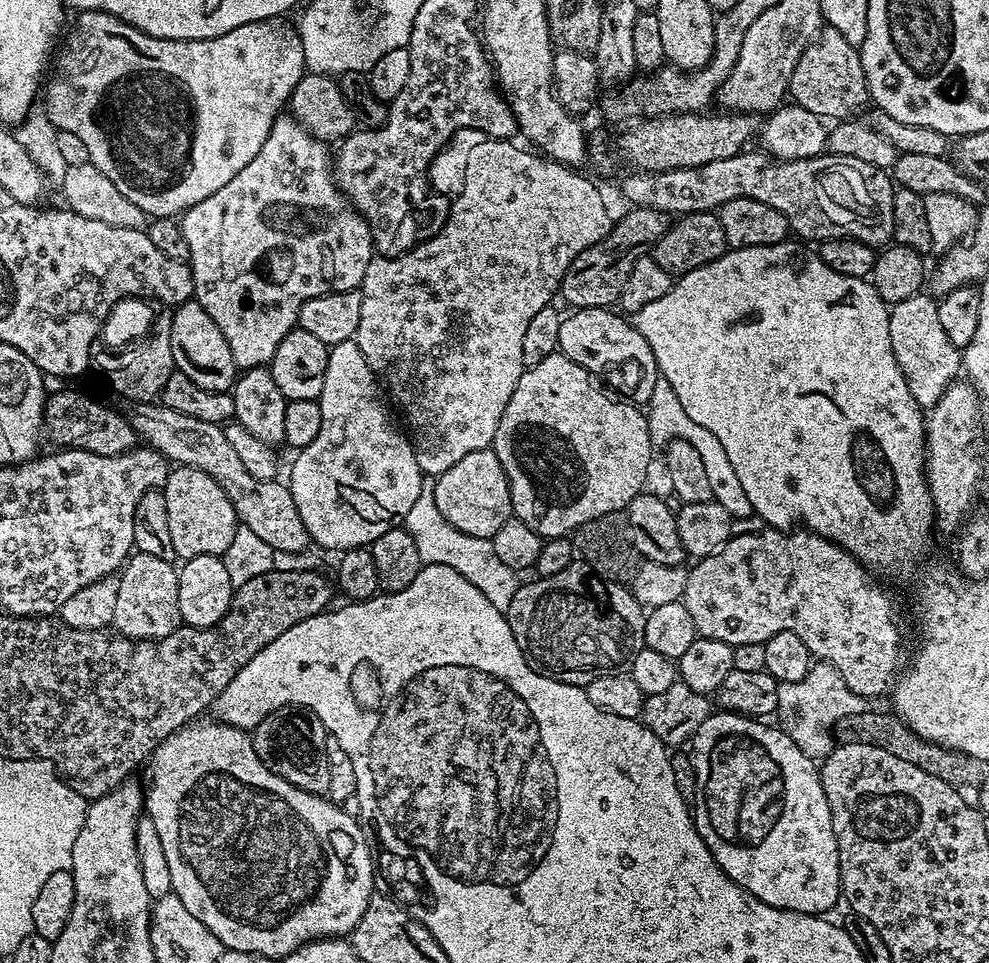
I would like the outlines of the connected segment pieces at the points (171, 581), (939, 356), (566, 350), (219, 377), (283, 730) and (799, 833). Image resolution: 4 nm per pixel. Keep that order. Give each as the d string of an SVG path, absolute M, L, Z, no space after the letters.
M139 550L133 551L118 576L118 602L114 602L112 619L115 631L135 641L160 640L181 627L178 610L179 577L177 565L173 561Z
M917 294L891 305L888 321L898 370L902 370L916 405L922 410L930 410L944 397L948 388L957 383L962 372L962 352L950 342L950 338L946 338L946 330L942 330L937 301L924 295Z
M581 308L571 314L573 316L565 315L561 319L558 330L559 351L563 356L578 362L578 366L599 378L609 389L617 388L612 390L631 403L637 406L647 405L656 389L658 369L654 350L650 350L650 342L642 338L635 323L619 311L606 308Z
M193 298L179 305L172 316L172 328L167 329L170 346L176 363L175 371L186 374L190 382L198 382L202 390L211 392L227 392L236 383L238 369L234 362L234 354L230 354L230 346L226 338L222 338L222 330L206 314L200 301Z
M291 707L279 708L266 714L266 718L251 729L250 739L260 761L278 774L278 778L307 792L324 794L328 791L328 774L322 767L322 748L312 737L311 723L313 721L303 711Z
M717 711L698 726L690 741L690 759L693 764L694 778L696 779L696 800L694 803L694 819L696 829L701 838L706 842L712 857L718 866L732 879L734 883L750 893L754 898L766 902L775 908L785 908L787 912L801 912L802 914L828 914L836 904L836 899L841 899L840 891L840 859L838 858L838 842L834 838L832 819L830 818L830 802L826 802L826 794L822 790L820 773L813 757L807 756L802 749L794 743L779 727L768 725L756 718L738 716L735 712Z

